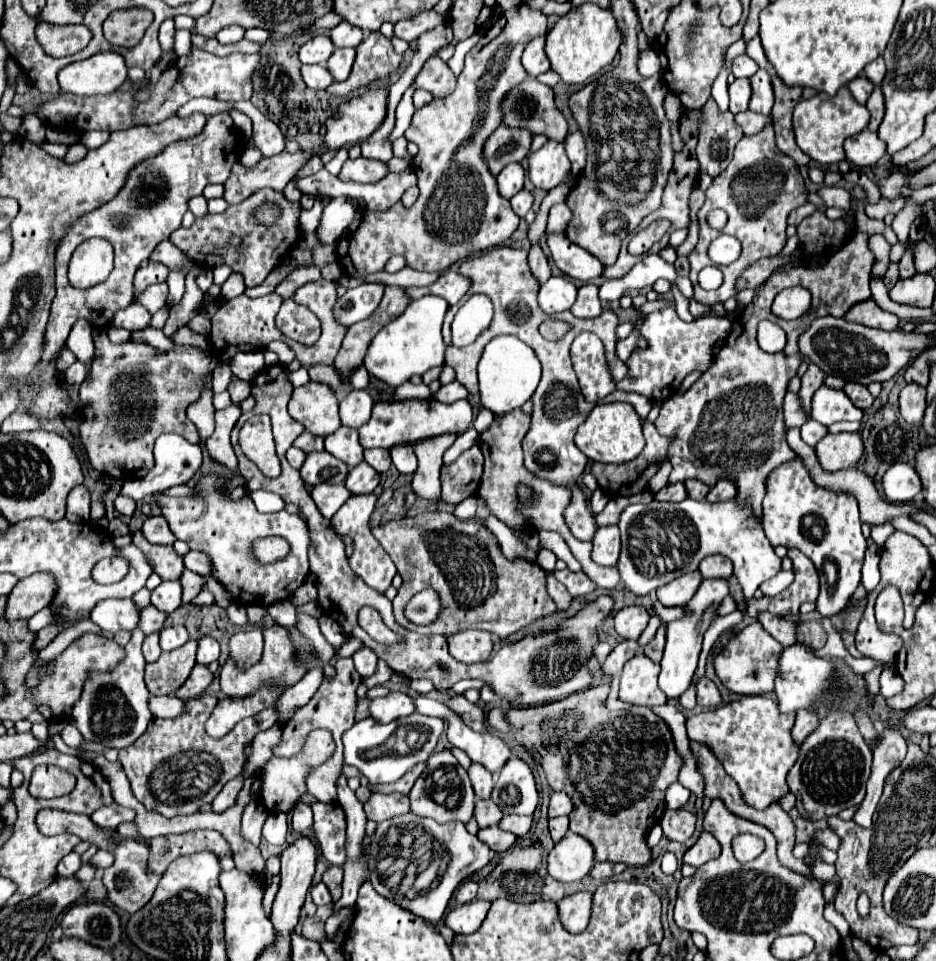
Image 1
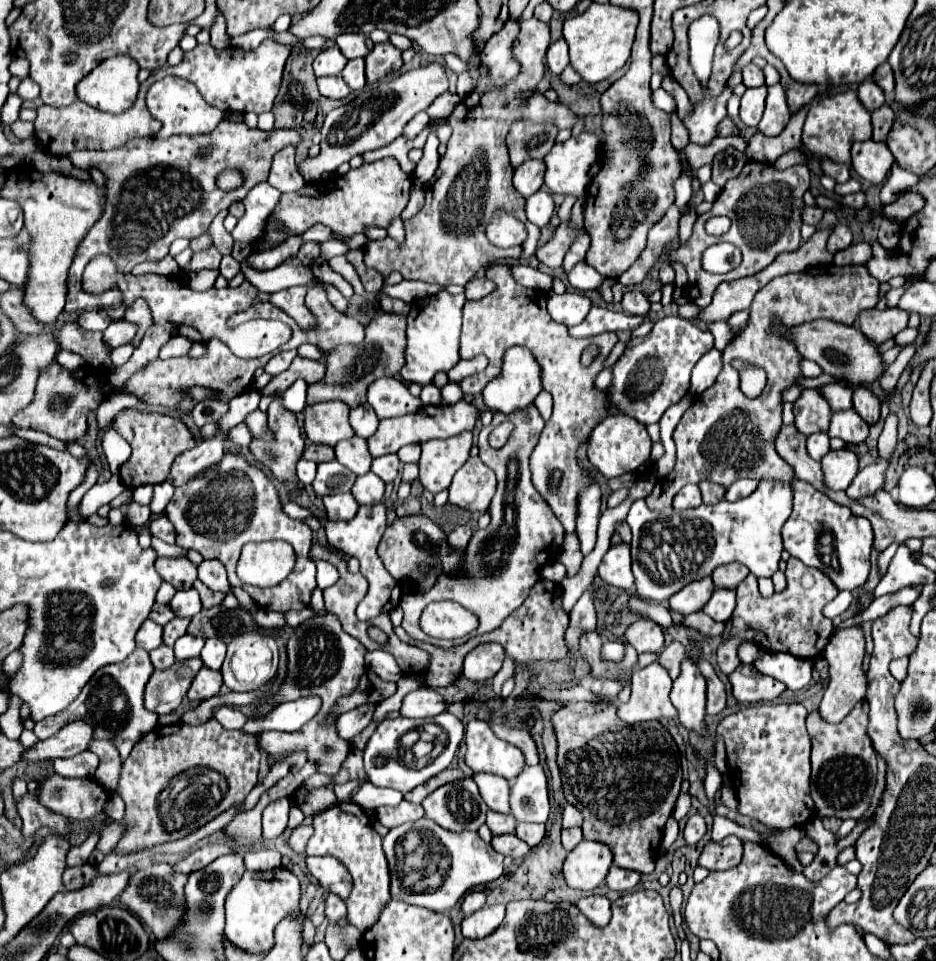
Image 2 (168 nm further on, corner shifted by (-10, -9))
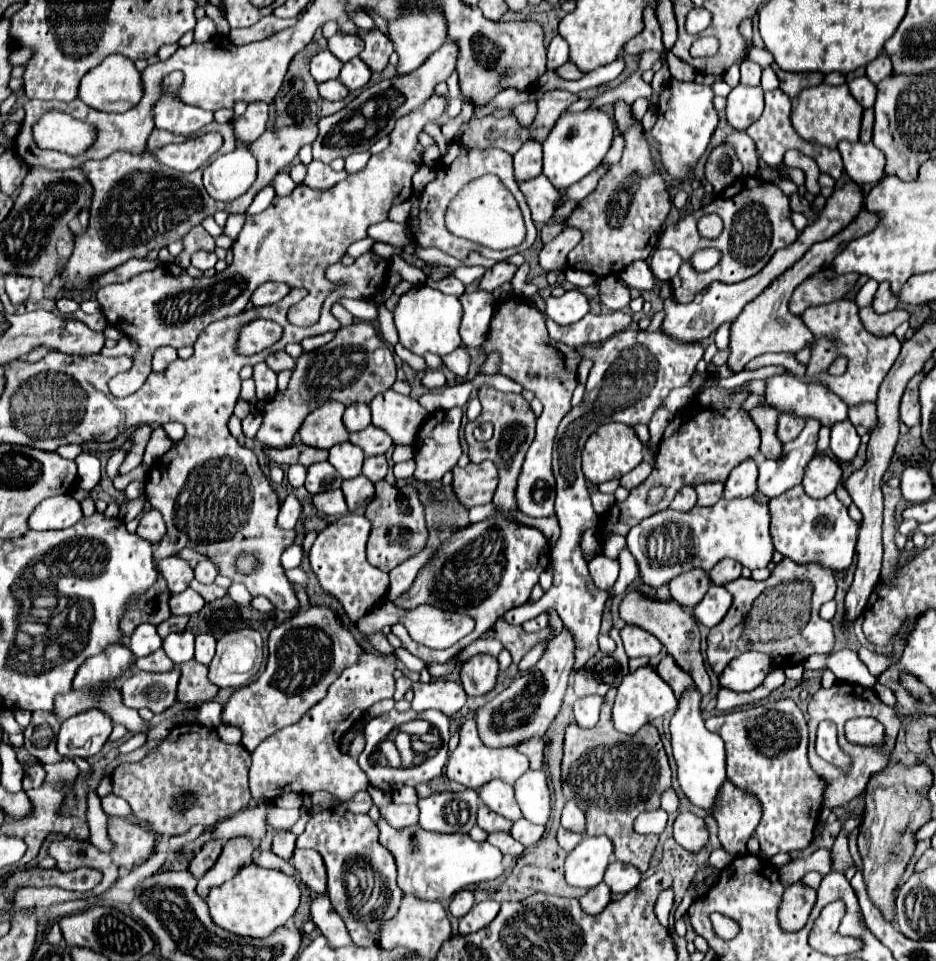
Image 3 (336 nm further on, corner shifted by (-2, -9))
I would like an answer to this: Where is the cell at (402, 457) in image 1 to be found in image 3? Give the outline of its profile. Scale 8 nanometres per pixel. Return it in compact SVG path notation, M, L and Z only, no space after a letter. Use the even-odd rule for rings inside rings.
M392 388L372 398L370 410L372 424L384 428L392 436L394 446L412 446L416 432L428 416L414 398L398 394Z

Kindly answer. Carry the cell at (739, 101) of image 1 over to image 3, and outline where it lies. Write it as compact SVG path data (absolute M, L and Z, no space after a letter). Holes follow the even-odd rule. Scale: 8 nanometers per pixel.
M738 84L728 94L726 116L734 130L746 130L764 110L764 90L760 86Z

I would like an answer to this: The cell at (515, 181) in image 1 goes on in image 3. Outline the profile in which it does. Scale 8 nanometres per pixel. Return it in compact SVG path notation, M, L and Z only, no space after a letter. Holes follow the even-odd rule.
M530 140L514 154L514 178L518 184L522 184L540 174L542 174L542 146Z

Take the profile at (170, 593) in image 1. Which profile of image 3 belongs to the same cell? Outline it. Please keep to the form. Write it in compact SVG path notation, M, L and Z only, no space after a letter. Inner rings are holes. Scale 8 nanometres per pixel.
M186 588L186 590L180 592L180 594L172 594L168 604L170 604L170 612L172 612L174 616L182 616L182 614L188 614L188 616L190 616L190 614L200 612L206 602L204 602L202 596L196 594L192 588Z

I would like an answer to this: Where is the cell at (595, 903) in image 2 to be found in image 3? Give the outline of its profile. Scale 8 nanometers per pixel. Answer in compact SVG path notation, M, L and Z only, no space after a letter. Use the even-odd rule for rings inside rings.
M600 882L598 886L594 886L592 890L588 890L588 892L580 898L582 910L584 910L586 914L592 914L592 916L600 914L600 912L606 908L608 902L610 902L610 888L608 888L604 882Z

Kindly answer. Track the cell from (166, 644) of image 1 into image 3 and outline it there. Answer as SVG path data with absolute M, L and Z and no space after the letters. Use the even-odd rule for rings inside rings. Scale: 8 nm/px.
M176 632L176 634L168 634L164 638L164 652L166 656L176 664L184 664L188 660L194 658L194 634L192 632Z

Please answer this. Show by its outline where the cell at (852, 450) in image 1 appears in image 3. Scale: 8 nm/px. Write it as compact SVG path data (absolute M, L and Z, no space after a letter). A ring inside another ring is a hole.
M820 452L806 466L804 490L810 498L826 498L842 482L842 466L832 456Z

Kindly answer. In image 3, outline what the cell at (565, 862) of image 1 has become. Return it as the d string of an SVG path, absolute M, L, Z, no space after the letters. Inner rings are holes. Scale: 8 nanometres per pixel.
M586 836L568 856L564 864L564 878L576 888L594 888L602 882L604 870L610 862L610 840L606 836Z

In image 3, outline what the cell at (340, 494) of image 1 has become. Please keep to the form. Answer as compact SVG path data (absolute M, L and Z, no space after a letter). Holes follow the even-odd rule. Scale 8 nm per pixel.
M332 490L332 492L322 492L314 496L314 506L320 514L328 514L328 516L342 516L348 512L346 500L342 490Z

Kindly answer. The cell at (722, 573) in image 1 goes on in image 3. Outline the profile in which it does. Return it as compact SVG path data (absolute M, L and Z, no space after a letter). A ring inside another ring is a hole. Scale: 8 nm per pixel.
M724 558L722 562L718 562L712 570L710 570L710 580L718 586L724 586L736 578L740 578L740 572L742 572L742 566L736 562L736 560L730 560L730 558Z

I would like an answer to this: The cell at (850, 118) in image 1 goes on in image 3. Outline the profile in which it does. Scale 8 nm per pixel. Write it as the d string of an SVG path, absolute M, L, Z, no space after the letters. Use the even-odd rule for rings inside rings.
M820 84L816 88L806 88L804 92L800 92L798 104L792 110L792 126L796 134L806 142L820 144L832 150L838 146L840 140L858 142L860 122L862 122L862 108L850 96L850 90L846 84L842 86Z

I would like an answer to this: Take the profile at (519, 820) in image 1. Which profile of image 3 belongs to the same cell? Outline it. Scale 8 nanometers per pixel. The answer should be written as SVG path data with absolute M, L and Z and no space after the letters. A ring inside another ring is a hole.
M520 818L520 820L514 822L510 834L512 834L514 840L522 842L524 846L532 846L532 844L536 844L536 842L540 840L540 836L544 834L544 826L536 826L536 824Z

